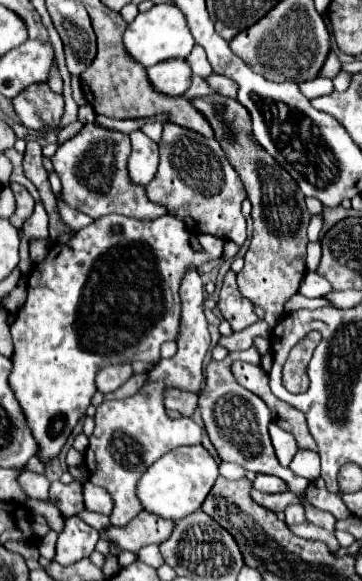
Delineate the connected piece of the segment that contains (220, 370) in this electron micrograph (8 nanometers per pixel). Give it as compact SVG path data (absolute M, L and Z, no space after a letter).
M255 347L247 349L247 351L239 351L239 353L229 353L223 361L215 361L211 359L207 363L207 381L205 381L205 389L199 395L199 409L201 409L201 417L205 423L205 431L219 455L221 461L231 461L241 465L245 471L253 471L253 473L265 473L265 475L275 475L279 479L283 479L289 487L291 493L295 493L301 499L301 505L305 509L307 521L311 521L317 527L323 527L327 531L335 529L335 517L327 511L319 511L317 507L313 507L307 497L305 491L309 487L309 479L303 479L299 475L295 475L291 469L281 467L279 461L275 459L275 451L267 433L267 427L271 423L271 413L267 409L267 405L263 403L263 399L259 399L255 393L247 391L245 387L241 387L231 371L231 365L235 361L245 361L245 363L253 363L259 365L261 357L257 353Z

